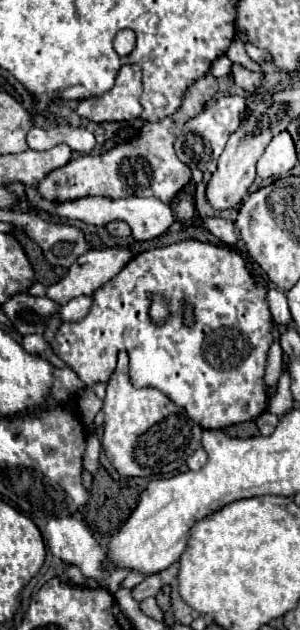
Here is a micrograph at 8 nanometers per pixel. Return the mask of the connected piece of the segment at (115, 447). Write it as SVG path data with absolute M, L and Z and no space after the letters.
M128 352L118 354L118 366L108 380L104 398L102 448L122 476L168 476L186 464L188 456L200 448L202 428L192 422L184 408L178 408L156 388L136 388L128 376Z

